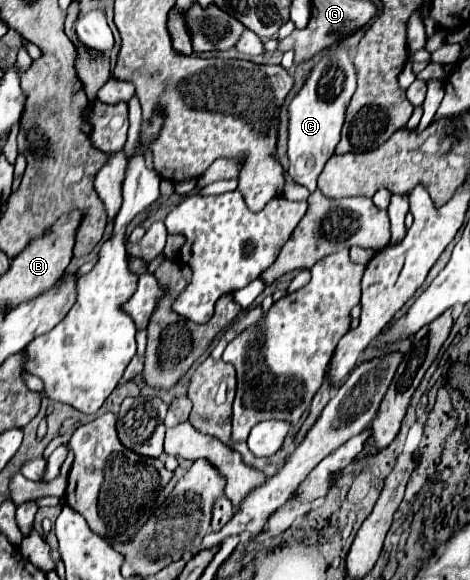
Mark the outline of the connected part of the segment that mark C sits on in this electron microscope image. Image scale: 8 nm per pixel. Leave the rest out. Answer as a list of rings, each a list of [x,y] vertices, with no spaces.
[[[346,50],[324,56],[308,76],[304,88],[290,102],[290,126],[288,126],[288,174],[304,184],[313,193],[317,188],[318,172],[322,172],[328,158],[334,156],[334,150],[340,142],[342,126],[346,120],[346,108],[356,90],[354,64]]]

